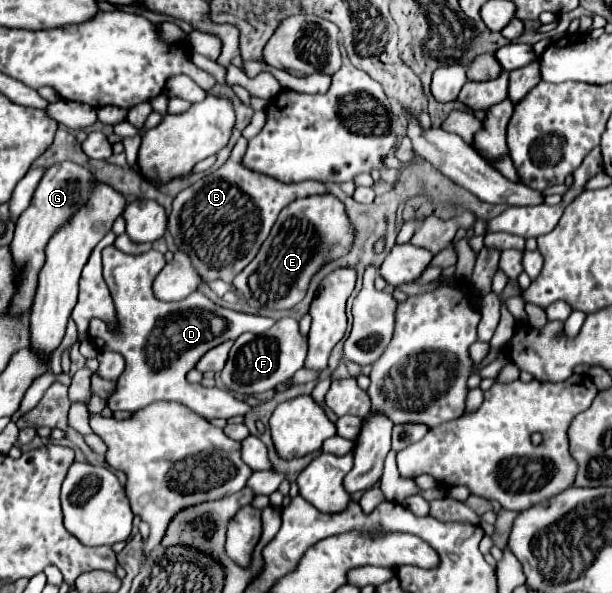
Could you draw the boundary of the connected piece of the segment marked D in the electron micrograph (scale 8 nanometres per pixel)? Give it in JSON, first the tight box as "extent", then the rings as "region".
{"extent":[88,246,276,418],"region":[[[108,246],[102,254],[104,260],[104,280],[110,288],[116,316],[120,322],[118,336],[108,330],[102,320],[92,320],[88,334],[90,342],[98,350],[118,352],[126,360],[126,370],[116,382],[116,390],[108,398],[108,408],[136,412],[154,402],[178,402],[200,414],[202,418],[232,418],[250,412],[250,406],[236,400],[228,390],[204,388],[200,384],[188,384],[186,372],[196,366],[196,362],[214,346],[236,340],[244,332],[262,334],[276,320],[264,316],[252,316],[236,310],[222,308],[208,300],[204,294],[194,292],[194,296],[180,302],[160,302],[152,294],[152,280],[164,268],[164,254],[150,250],[146,254],[130,256],[120,252],[116,246]]]}

